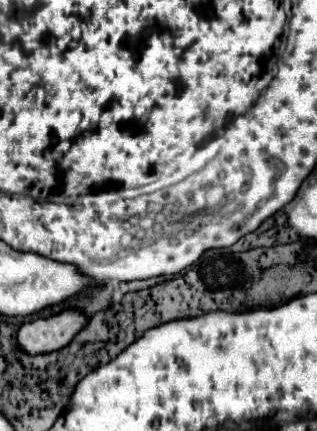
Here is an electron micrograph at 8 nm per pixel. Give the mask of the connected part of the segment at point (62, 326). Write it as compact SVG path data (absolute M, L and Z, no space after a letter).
M62 311L60 315L54 315L50 319L24 323L16 333L16 341L20 351L28 355L52 353L66 347L72 337L86 325L86 321L88 319L78 311Z

